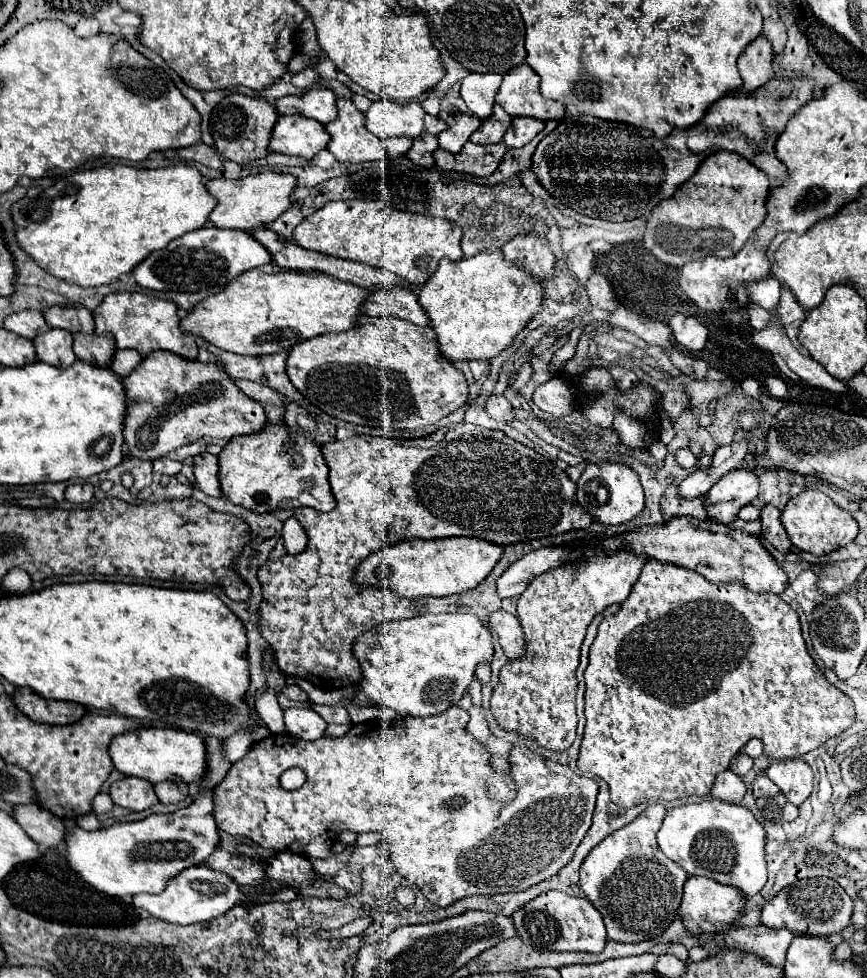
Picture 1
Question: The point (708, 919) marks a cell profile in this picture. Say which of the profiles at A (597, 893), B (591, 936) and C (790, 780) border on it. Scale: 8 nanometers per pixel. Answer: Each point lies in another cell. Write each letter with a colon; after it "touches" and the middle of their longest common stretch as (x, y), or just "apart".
A: touches (682, 896)
B: apart
C: apart

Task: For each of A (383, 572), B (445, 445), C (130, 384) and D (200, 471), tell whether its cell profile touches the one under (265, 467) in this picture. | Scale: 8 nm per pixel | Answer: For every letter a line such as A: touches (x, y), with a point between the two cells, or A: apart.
A: apart
B: touches (329, 486)
C: touches (249, 433)
D: touches (218, 476)

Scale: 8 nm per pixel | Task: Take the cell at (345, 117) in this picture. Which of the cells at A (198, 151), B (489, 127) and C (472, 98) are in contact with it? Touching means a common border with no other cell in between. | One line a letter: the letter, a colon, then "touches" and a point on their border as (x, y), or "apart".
A: apart
B: apart
C: apart

